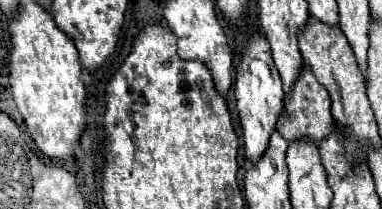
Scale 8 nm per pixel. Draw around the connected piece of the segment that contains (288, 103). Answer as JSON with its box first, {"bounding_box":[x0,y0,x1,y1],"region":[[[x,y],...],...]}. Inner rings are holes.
{"bounding_box":[277,64,335,144],"region":[[[303,64],[301,74],[299,74],[299,78],[293,84],[293,90],[289,94],[285,94],[285,98],[283,98],[283,114],[281,114],[279,122],[277,122],[277,130],[281,132],[281,136],[287,142],[293,142],[293,140],[309,136],[315,144],[319,144],[327,134],[331,134],[333,126],[335,126],[335,120],[331,118],[329,92],[311,74],[311,68],[307,64]]]}

